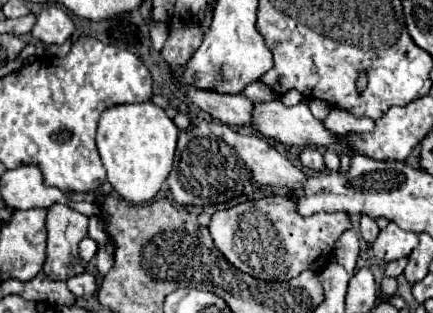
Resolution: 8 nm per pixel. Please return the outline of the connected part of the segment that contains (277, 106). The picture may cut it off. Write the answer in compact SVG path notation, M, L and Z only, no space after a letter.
M305 98L303 102L299 102L297 106L285 106L281 100L273 100L273 102L259 102L253 104L253 114L251 114L251 126L265 138L273 138L279 140L287 146L309 146L309 144L317 144L317 146L327 146L329 142L343 140L345 136L335 136L329 130L323 128L323 124L319 120L313 118L311 110L309 110L309 100Z

